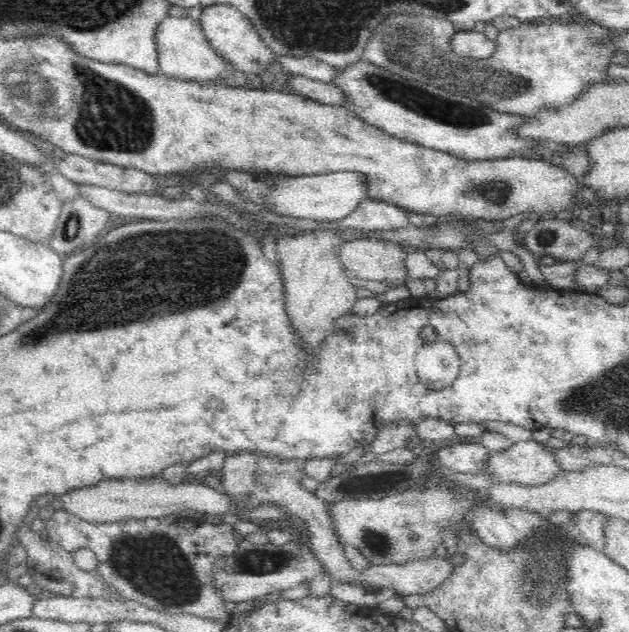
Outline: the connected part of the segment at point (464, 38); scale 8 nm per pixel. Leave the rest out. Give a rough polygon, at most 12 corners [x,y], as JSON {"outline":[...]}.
{"outline":[[480,28],[454,33],[452,51],[464,58],[490,58],[496,42]]}

